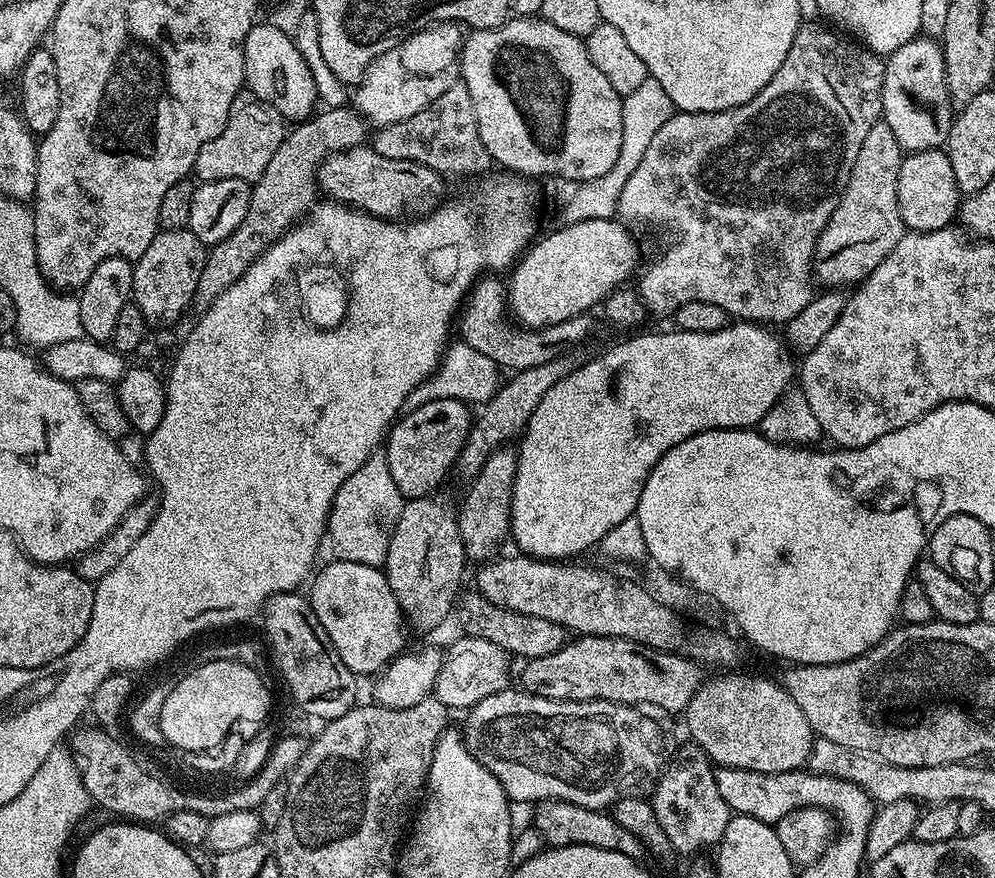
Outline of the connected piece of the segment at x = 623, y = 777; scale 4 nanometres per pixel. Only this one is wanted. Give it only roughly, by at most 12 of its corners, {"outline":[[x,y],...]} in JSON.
{"outline":[[523,690],[462,727],[509,801],[608,810],[661,771],[647,711]]}

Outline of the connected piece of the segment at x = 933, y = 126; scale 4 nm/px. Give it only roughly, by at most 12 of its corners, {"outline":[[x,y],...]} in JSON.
{"outline":[[944,49],[884,60],[882,118],[905,153],[943,149],[954,119]]}

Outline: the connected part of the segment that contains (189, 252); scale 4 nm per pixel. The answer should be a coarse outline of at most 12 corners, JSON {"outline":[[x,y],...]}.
{"outline":[[187,227],[157,232],[134,261],[147,324],[193,307],[206,245]]}

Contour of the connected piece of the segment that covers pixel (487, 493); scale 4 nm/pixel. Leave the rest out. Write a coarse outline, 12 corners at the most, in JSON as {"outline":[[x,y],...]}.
{"outline":[[516,453],[486,458],[459,501],[469,561],[487,562],[510,536]]}

